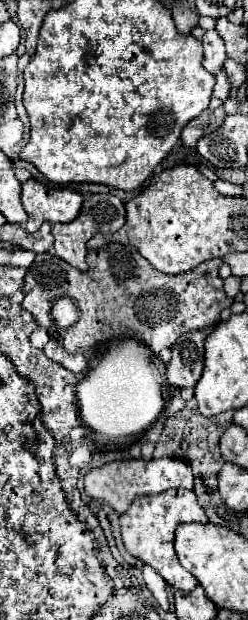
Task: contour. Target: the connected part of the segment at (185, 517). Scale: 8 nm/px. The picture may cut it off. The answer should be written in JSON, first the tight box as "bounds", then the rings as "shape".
{"bounds":[119,490,207,592],"shape":[[[167,490],[163,494],[151,494],[151,496],[139,496],[133,500],[127,512],[119,516],[121,522],[121,538],[129,554],[137,556],[151,568],[155,568],[171,588],[181,590],[181,592],[191,592],[197,586],[195,576],[191,576],[177,560],[177,554],[173,550],[173,532],[177,524],[181,522],[207,522],[207,516],[203,508],[197,504],[197,496],[193,490]]]}

